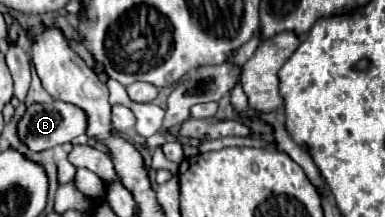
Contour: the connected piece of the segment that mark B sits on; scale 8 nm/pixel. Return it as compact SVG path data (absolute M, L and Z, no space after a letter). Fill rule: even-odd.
M53 100L49 104L35 102L21 116L21 120L17 124L17 136L29 150L43 152L43 150L49 150L53 146L71 142L73 138L85 134L85 128L87 128L87 116L81 108L67 104L67 102L61 102L61 100Z

